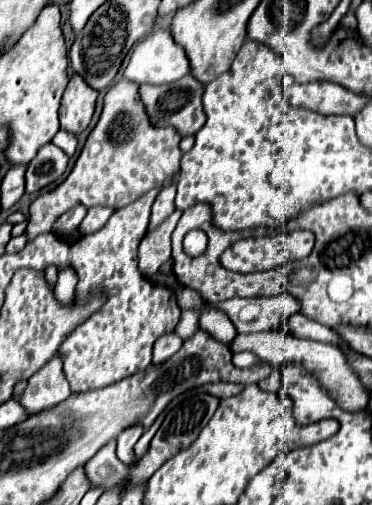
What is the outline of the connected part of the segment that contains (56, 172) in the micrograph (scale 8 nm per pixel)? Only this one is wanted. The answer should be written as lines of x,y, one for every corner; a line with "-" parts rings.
44,145
30,161
26,171
26,193
36,193
62,177
68,167
68,155
56,145

